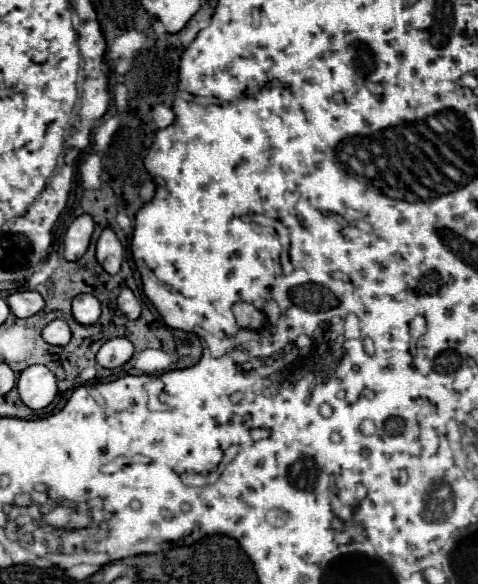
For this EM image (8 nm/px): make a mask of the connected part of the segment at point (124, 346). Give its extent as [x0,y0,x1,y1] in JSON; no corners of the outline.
[97,338,133,368]

